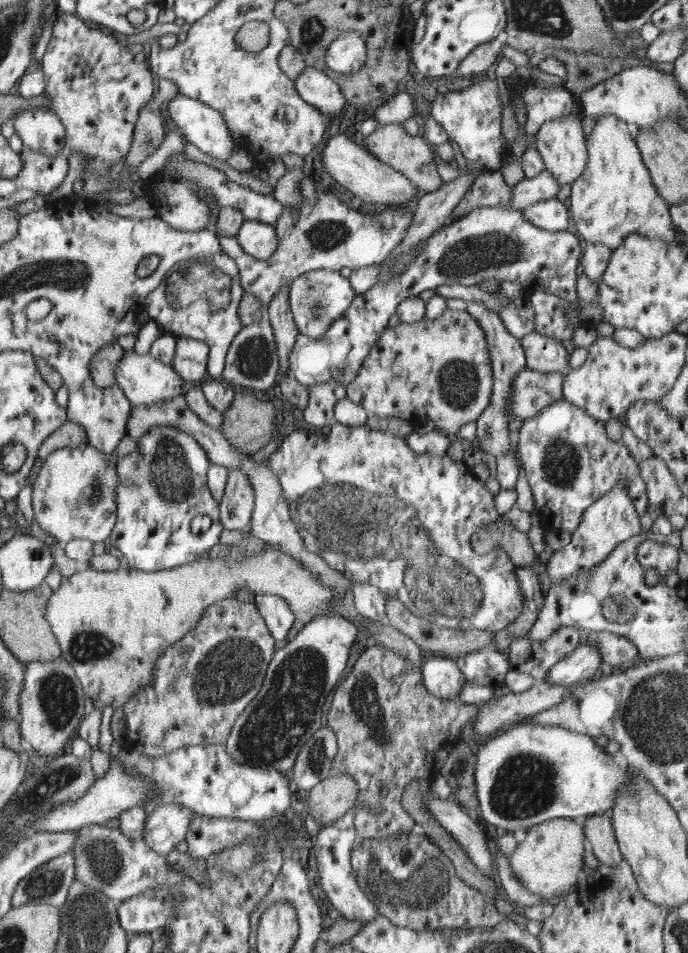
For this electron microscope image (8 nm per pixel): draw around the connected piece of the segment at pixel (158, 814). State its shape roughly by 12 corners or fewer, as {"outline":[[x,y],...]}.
{"outline":[[161,804],[148,816],[143,840],[166,856],[186,839],[196,815]]}

